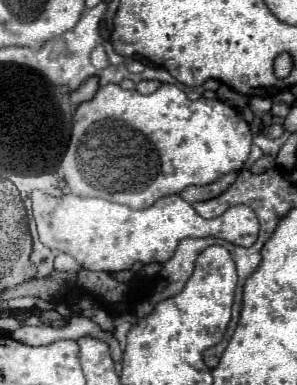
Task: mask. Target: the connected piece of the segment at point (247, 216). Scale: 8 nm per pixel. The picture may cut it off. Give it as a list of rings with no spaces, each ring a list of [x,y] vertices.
[[[34,190],[32,214],[42,244],[70,254],[82,268],[104,272],[128,270],[136,262],[164,264],[172,258],[178,242],[184,238],[212,236],[244,248],[252,246],[258,238],[258,218],[252,208],[238,204],[228,208],[218,218],[204,220],[178,194],[164,196],[150,208],[132,210],[128,206],[114,204],[102,198],[82,198],[76,194],[52,196],[48,192]]]

